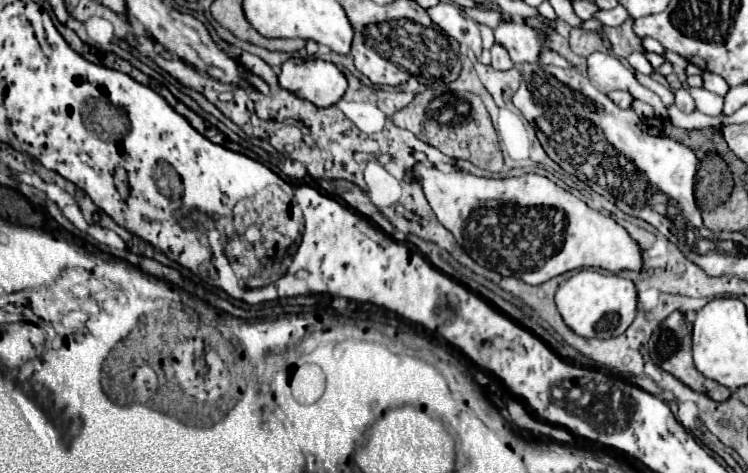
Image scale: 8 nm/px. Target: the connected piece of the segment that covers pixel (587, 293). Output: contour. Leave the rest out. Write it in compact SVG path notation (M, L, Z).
M580 270L556 290L556 306L564 324L586 338L612 338L622 334L636 316L636 304L634 284L604 270Z

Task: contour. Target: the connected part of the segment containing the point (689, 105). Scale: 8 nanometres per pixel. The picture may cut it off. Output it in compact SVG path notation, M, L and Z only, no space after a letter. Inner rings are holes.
M680 88L674 92L676 96L676 106L682 110L682 112L694 112L696 106L694 106L694 98L688 94L686 88Z

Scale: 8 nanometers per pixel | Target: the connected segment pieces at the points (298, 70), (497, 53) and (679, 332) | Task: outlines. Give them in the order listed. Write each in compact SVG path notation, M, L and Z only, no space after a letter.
M290 58L282 64L280 86L296 96L310 100L318 108L336 104L346 92L346 78L332 62L318 58Z
M494 44L490 52L492 52L492 68L496 68L496 70L510 70L510 68L514 68L508 52L502 46Z
M672 312L652 334L650 342L648 342L648 352L652 356L652 360L664 368L666 372L670 372L672 376L676 376L680 382L684 382L688 388L696 390L696 392L702 392L702 394L708 394L712 400L716 402L722 402L722 400L728 400L732 396L732 392L718 384L716 380L710 380L706 378L704 374L700 374L692 362L692 324L684 318L682 312Z

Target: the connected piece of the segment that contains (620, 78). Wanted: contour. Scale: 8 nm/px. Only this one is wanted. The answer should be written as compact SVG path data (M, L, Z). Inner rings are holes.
M594 52L588 56L588 78L602 90L628 90L636 100L646 102L654 108L656 117L667 117L667 108L662 100L642 84L638 84L635 77L635 70L626 68L616 56Z

